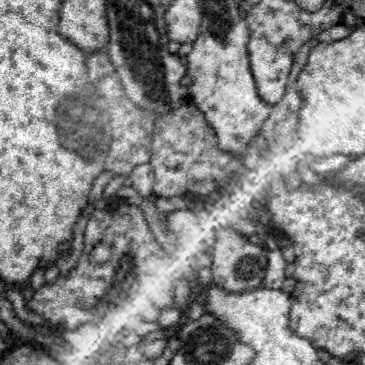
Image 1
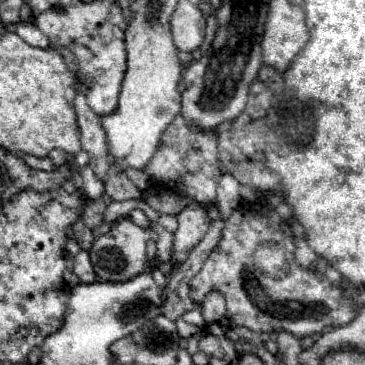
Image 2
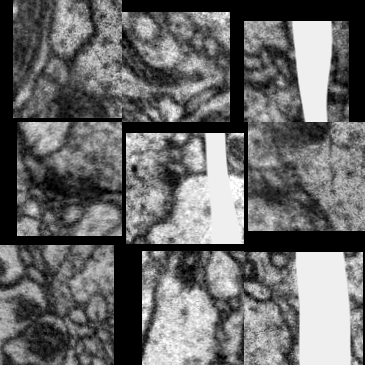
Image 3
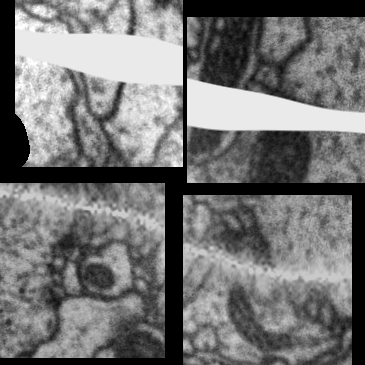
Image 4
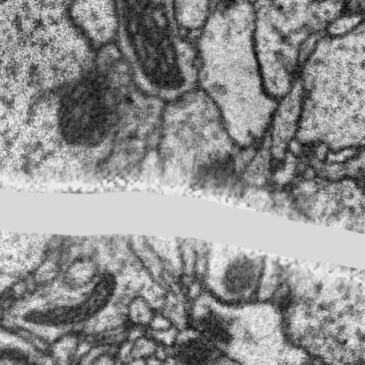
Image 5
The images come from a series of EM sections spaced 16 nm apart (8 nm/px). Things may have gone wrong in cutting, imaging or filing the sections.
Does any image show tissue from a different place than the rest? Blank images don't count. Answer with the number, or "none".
none

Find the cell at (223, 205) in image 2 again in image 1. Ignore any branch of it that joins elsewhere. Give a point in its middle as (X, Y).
(141, 177)

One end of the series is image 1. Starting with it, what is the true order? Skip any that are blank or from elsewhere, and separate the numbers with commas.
1, 4, 3, 5, 2

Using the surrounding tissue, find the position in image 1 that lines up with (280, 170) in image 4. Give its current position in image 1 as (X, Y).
(82, 133)

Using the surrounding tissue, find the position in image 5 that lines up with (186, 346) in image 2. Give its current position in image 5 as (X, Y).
(166, 353)

